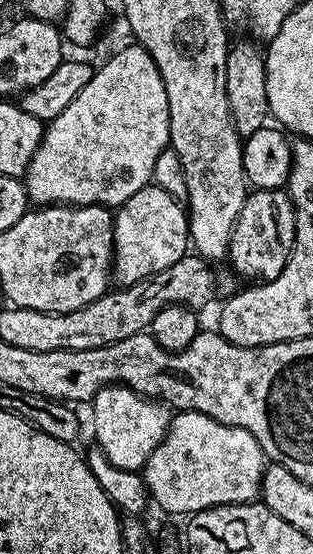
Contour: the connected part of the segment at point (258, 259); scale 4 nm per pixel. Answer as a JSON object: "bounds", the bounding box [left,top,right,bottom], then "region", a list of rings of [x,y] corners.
{"bounds":[227,188,295,283],"region":[[[254,188],[248,194],[243,203],[243,207],[237,216],[235,227],[231,231],[229,240],[229,251],[227,254],[228,264],[231,266],[234,274],[242,273],[245,277],[257,277],[258,282],[264,283],[275,279],[287,267],[287,259],[293,250],[293,240],[295,239],[295,211],[293,201],[289,198],[288,192],[284,188],[265,190]]]}

